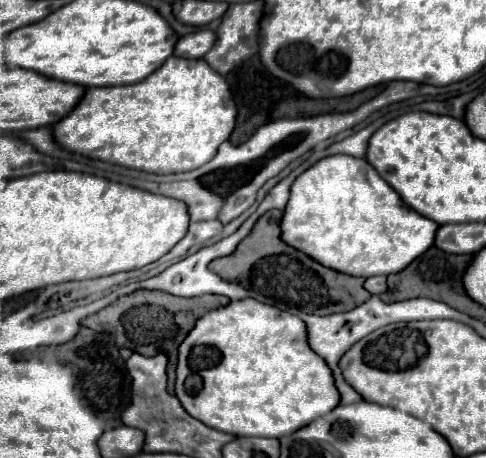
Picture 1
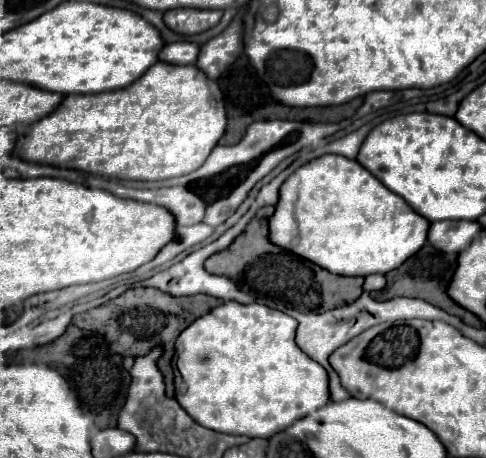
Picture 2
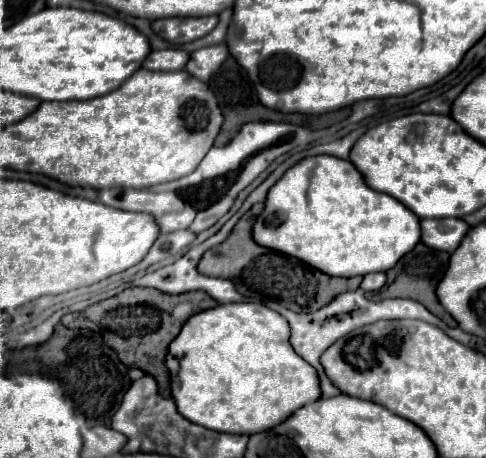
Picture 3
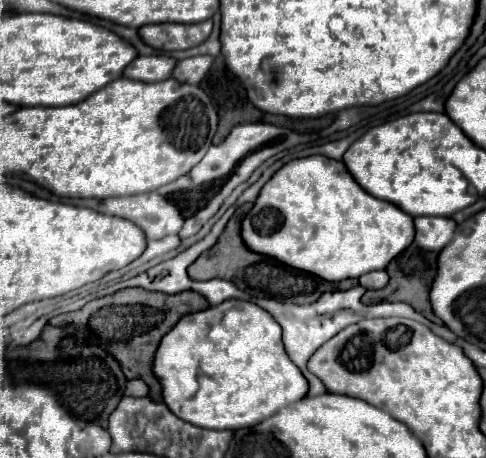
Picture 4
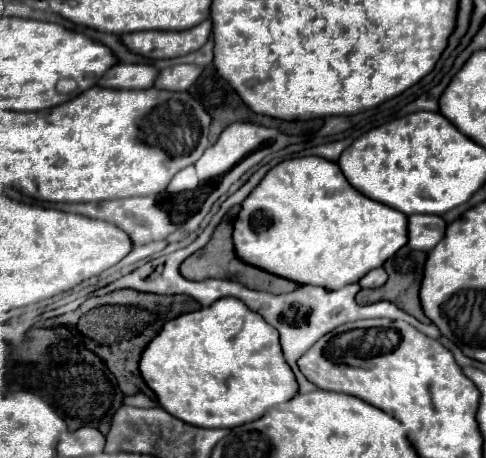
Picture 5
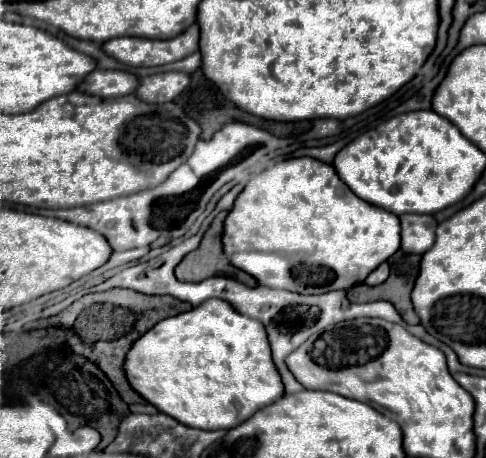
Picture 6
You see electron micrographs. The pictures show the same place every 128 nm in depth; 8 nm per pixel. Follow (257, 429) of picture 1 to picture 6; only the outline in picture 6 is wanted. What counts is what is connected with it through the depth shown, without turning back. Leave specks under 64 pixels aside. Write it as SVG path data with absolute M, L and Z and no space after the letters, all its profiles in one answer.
M206 300L202 306L158 322L136 340L132 352L128 352L124 370L132 388L160 412L200 430L234 428L264 404L272 404L272 400L284 396L284 382L272 360L272 348L264 324L236 312L236 308L226 300Z

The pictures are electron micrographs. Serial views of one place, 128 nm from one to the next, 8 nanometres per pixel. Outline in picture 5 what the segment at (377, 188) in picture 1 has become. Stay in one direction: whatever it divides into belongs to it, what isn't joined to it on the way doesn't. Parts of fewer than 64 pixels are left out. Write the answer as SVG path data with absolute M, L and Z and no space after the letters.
M320 156L288 158L274 166L234 220L234 248L242 260L328 290L358 282L406 242L408 216L358 192L336 162Z

